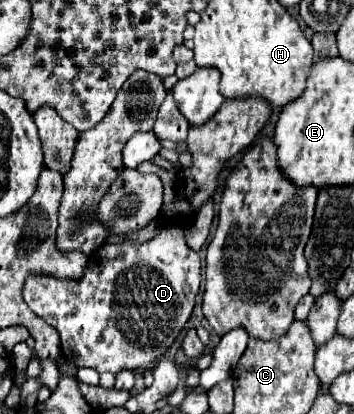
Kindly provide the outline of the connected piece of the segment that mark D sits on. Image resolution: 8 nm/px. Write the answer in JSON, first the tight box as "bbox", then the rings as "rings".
{"bbox":[24,226,200,374],"rings":[[[166,226],[148,242],[124,240],[116,244],[104,244],[94,252],[94,256],[90,256],[90,264],[82,280],[30,276],[24,284],[24,300],[36,316],[58,330],[66,360],[70,358],[78,368],[94,368],[100,374],[118,374],[122,370],[148,368],[148,364],[152,364],[172,346],[192,314],[198,288],[200,256],[186,246],[182,226]]]}

